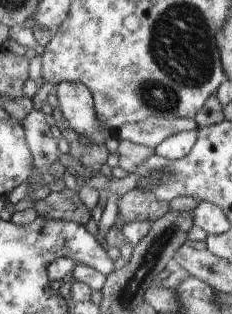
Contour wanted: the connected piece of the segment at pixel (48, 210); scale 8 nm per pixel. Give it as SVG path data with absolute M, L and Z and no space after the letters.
M68 188L48 193L35 203L34 209L44 219L73 221L84 226L92 218L91 210L82 203L77 191Z

